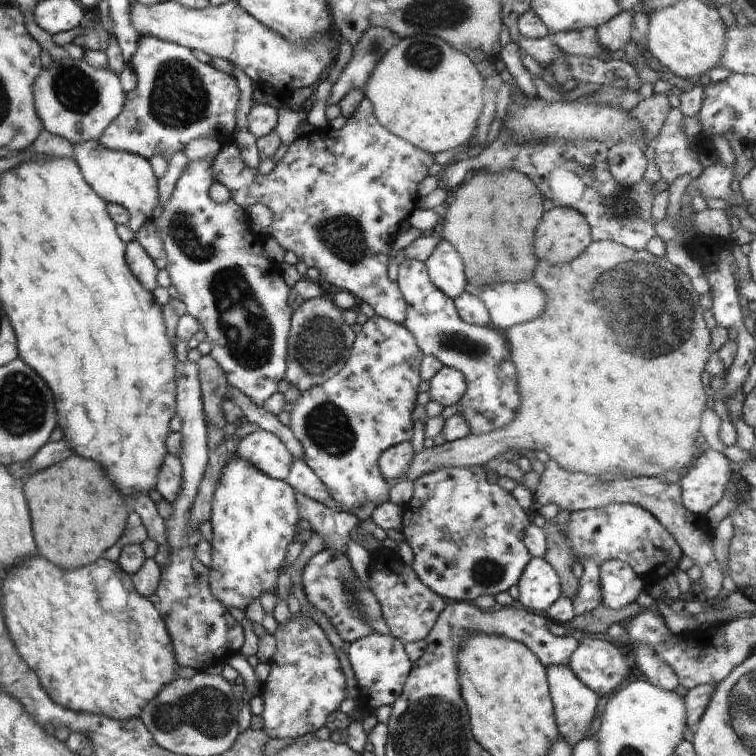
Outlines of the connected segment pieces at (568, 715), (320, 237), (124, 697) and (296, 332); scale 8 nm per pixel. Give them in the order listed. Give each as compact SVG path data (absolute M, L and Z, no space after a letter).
M551 666L546 669L549 691L554 705L554 716L561 737L572 747L576 746L590 728L592 719L596 717L596 704L599 694L590 690L568 666Z
M364 97L364 100L362 100L358 108L354 111L354 114L347 118L346 124L341 129L334 129L328 124L328 126L321 128L319 131L313 131L310 134L298 134L288 145L282 161L279 164L275 164L272 172L266 176L261 175L257 169L250 169L244 164L237 145L225 145L221 147L221 151L215 156L215 160L212 161L211 173L214 181L220 182L220 184L224 184L228 188L231 199L236 204L244 206L245 204L262 203L272 210L273 221L268 236L277 240L278 244L285 250L294 252L299 262L303 260L308 268L311 266L312 268L318 268L320 276L328 284L334 284L340 290L353 294L358 301L360 299L360 303L367 302L375 310L376 315L390 319L392 322L403 324L407 307L406 301L403 299L397 282L390 281L390 278L388 278L388 265L392 253L391 246L400 234L401 223L407 220L413 212L413 209L420 207L422 197L418 194L418 187L422 180L429 175L429 168L435 162L433 157L429 152L407 143L403 138L392 134L387 128L384 128L374 114L372 103L368 98Z
M44 558L25 559L18 567L13 567L6 571L2 577L3 580L3 614L5 615L6 626L8 626L9 634L13 639L14 646L18 650L26 664L30 666L37 674L37 678L41 687L49 694L55 703L69 708L71 711L78 713L92 713L110 717L115 721L129 721L130 719L139 717L146 703L158 696L158 693L177 676L174 673L180 667L175 655L175 650L167 631L165 622L159 610L147 598L140 596L135 589L131 576L126 574L117 562L111 562L100 558L94 564L84 565L76 570L62 570L54 564L50 564Z
M330 297L305 300L300 306L295 306L287 340L287 367L284 380L301 393L330 380L344 368L355 335L352 327L344 321L342 310Z

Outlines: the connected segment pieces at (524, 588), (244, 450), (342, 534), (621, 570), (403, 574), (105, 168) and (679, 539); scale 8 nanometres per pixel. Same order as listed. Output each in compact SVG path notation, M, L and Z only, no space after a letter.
M544 557L530 559L517 585L517 604L539 614L546 614L550 606L562 596L560 577Z
M260 428L241 438L235 454L256 470L281 481L289 475L293 459L281 438Z
M295 490L296 502L298 505L299 515L302 519L308 520L311 524L311 533L319 534L325 540L325 548L333 548L336 553L347 556L347 542L350 540L351 532L359 524L360 520L356 515L351 515L344 511L333 511L325 507L321 502L310 498Z
M609 560L599 565L602 603L612 610L618 610L634 603L646 584L625 562Z
M382 548L370 553L370 556L370 588L380 603L384 620L393 636L403 643L425 639L448 600L422 584L414 569L402 562L398 551Z
M88 141L74 145L73 160L81 169L85 181L98 196L107 203L116 203L128 210L130 218L127 226L135 234L159 210L157 178L149 160L132 153L111 151L99 142Z
M554 459L545 463L545 470L540 475L535 500L542 505L557 504L560 508L571 511L602 508L612 503L630 503L648 509L674 537L684 556L700 567L703 593L708 600L720 601L724 595L722 579L726 576L713 551L715 531L707 515L690 512L682 502L679 483L668 484L656 477L624 476L613 481L602 481L598 477L584 473L571 473L564 470Z

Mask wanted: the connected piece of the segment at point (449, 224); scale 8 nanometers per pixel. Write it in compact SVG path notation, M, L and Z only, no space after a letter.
M480 171L462 184L460 190L457 187L451 192L456 194L454 202L445 208L440 238L451 242L460 255L468 282L485 287L532 279L540 261L532 252L532 236L542 218L544 204L538 187L525 174L516 171L499 175Z

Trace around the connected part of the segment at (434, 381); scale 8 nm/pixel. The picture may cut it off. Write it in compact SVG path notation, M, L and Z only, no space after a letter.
M442 367L430 380L429 396L440 406L456 404L463 397L467 384L463 374L450 367Z

